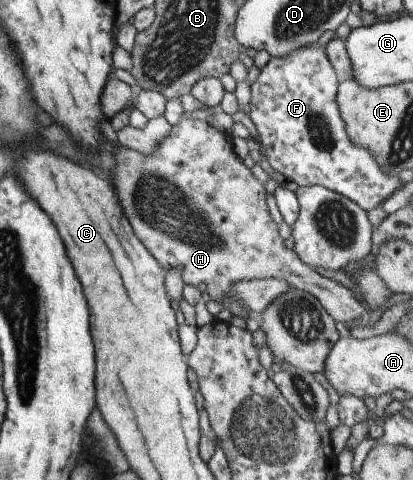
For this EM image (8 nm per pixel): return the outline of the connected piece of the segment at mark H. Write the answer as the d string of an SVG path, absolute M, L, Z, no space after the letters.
M181 118L175 125L171 125L169 134L158 144L151 155L142 155L137 151L121 148L113 150L109 156L109 146L103 142L101 154L87 154L79 146L69 142L67 134L59 126L47 126L39 130L43 140L41 148L49 150L59 158L69 158L71 162L87 162L91 166L99 166L111 172L115 182L117 200L127 216L133 232L137 234L139 242L151 252L157 264L163 270L173 269L181 273L185 285L203 284L203 290L211 299L220 302L228 309L232 316L245 320L250 314L228 294L229 287L237 281L249 279L279 279L285 281L289 287L312 294L324 306L324 309L336 322L348 324L350 320L359 319L367 310L355 299L352 292L340 283L314 272L303 264L297 255L283 246L283 239L279 237L278 226L269 217L265 206L266 193L261 183L255 179L251 171L245 167L243 161L233 153L229 135L219 132L207 121Z

